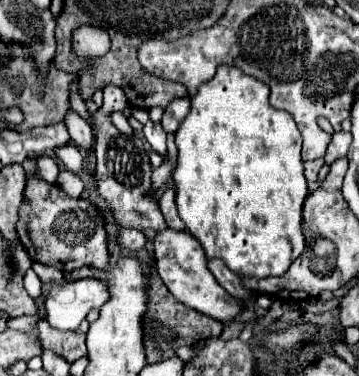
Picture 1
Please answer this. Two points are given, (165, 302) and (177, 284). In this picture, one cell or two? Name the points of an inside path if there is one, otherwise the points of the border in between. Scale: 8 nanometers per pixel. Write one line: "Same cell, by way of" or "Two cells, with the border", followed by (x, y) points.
Two cells, with the border (155, 261), (159, 277), (174, 295), (174, 298), (178, 299), (178, 302), (202, 314), (206, 314), (210, 318), (215, 318), (229, 324)

